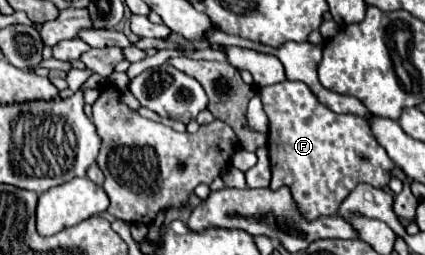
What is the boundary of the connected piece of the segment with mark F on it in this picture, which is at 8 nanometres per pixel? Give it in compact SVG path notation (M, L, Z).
M281 81L269 87L259 89L259 97L263 101L265 113L269 117L269 159L271 159L271 189L279 189L281 185L289 185L293 199L297 201L301 213L311 221L323 215L337 215L339 205L345 197L355 189L357 183L369 183L373 187L387 187L393 161L385 153L385 149L375 141L367 121L359 115L351 113L333 113L327 105L323 105L313 91L301 81Z

